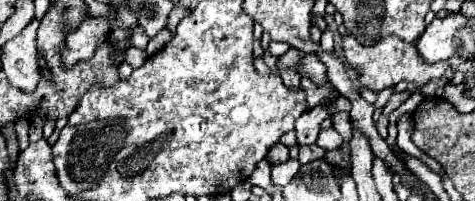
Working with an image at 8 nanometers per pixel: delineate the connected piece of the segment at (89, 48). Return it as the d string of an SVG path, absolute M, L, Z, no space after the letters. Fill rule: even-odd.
M86 16L86 20L80 22L80 26L70 32L64 40L64 48L60 52L62 66L72 68L78 62L90 60L98 48L106 40L106 34L110 32L110 20L108 18L94 18Z

